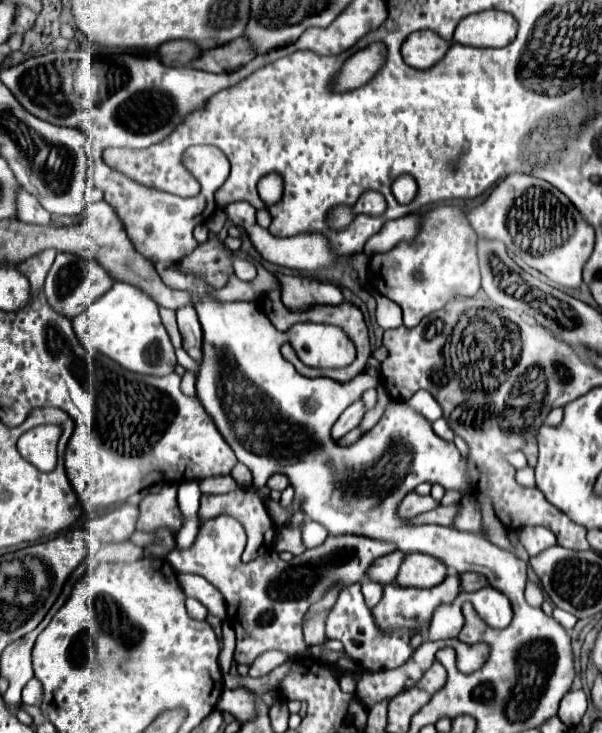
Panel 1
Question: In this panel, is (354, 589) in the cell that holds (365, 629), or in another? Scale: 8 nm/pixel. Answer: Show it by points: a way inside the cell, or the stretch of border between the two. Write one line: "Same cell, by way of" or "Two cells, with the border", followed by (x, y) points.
Same cell, by way of (359, 611)

